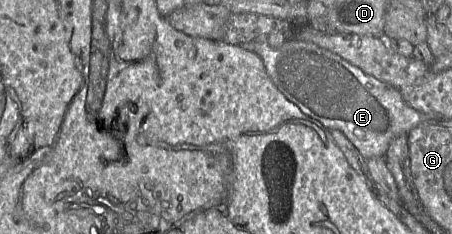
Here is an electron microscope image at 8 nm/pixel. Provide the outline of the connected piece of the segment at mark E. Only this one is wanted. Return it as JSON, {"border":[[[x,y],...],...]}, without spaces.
{"border":[[[256,39],[240,45],[261,57],[269,77],[290,102],[326,129],[341,131],[365,160],[373,157],[385,158],[390,143],[396,137],[408,135],[421,122],[431,118],[411,108],[395,87],[364,73],[337,54],[311,42],[290,39],[280,48],[272,48],[267,39]]]}

